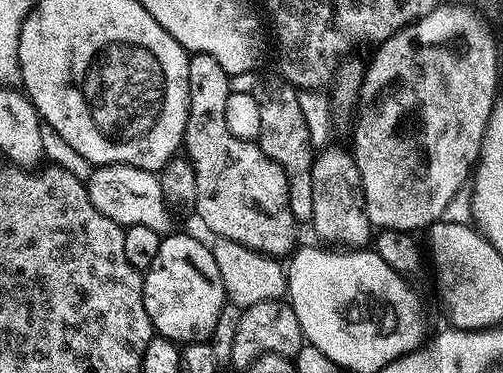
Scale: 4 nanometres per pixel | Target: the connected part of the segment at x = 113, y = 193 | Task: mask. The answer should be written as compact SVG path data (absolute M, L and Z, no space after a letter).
M98 165L92 172L93 174L87 177L89 202L99 211L103 211L107 219L119 223L122 227L151 227L151 231L162 235L170 232L171 210L164 203L156 172L130 165Z

